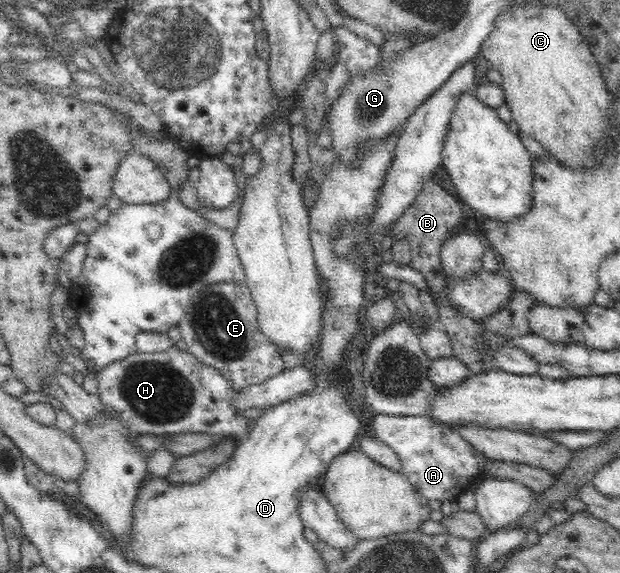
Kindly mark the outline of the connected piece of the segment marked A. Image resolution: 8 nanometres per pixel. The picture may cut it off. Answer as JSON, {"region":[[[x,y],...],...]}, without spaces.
{"region":[[[375,413],[373,425],[376,438],[399,457],[401,474],[427,501],[450,501],[458,497],[474,477],[482,476],[481,471],[487,460],[485,455],[468,446],[450,425],[436,421],[432,416]]]}

